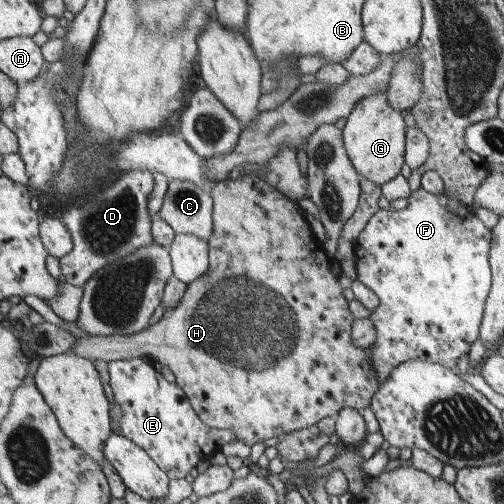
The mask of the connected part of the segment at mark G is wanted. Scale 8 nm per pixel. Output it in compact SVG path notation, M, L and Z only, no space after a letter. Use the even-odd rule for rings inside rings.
M384 92L369 94L363 98L346 119L344 128L344 143L353 161L357 172L369 182L381 186L388 183L399 174L399 168L403 166L403 132L405 122L401 114L393 109Z

